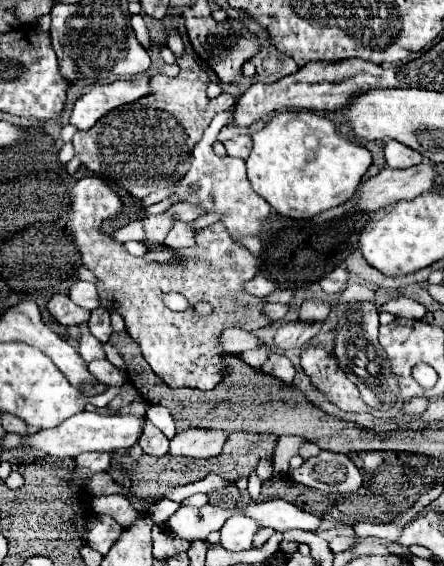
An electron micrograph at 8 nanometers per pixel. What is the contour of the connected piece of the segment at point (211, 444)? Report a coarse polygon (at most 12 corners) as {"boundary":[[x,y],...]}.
{"boundary":[[183,430],[169,454],[213,458],[221,454],[227,432]]}

